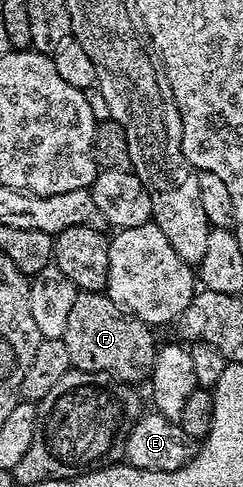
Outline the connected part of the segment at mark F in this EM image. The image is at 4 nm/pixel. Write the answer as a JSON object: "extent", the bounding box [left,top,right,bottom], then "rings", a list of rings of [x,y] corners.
{"extent":[63,291,158,382],"rings":[[[77,291],[74,306],[70,309],[70,318],[66,318],[66,330],[63,342],[66,350],[70,350],[72,368],[78,372],[105,372],[121,382],[137,382],[149,375],[156,357],[158,340],[152,337],[153,329],[142,323],[132,313],[117,306],[104,292]]]}

